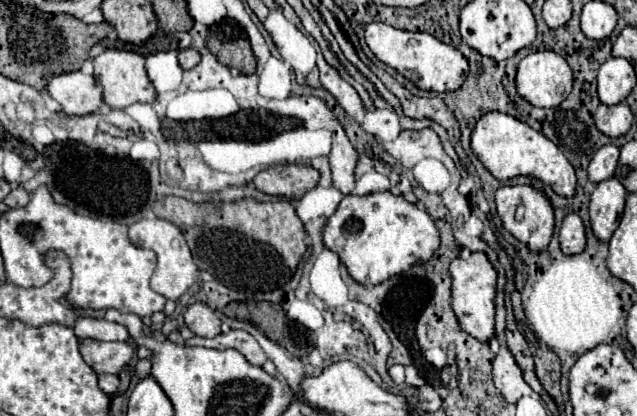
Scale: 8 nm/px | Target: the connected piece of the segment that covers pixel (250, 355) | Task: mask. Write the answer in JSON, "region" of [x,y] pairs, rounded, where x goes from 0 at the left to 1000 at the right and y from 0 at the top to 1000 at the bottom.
{"region":[[[361,793],[358,803],[342,803],[336,813],[300,813],[287,820],[287,829],[320,832],[320,837],[336,837],[336,841],[367,837],[377,851],[383,851],[392,875],[411,880],[418,870],[418,856],[414,856],[414,841],[408,837],[408,827],[399,817],[396,803],[389,803],[383,793]]]}

